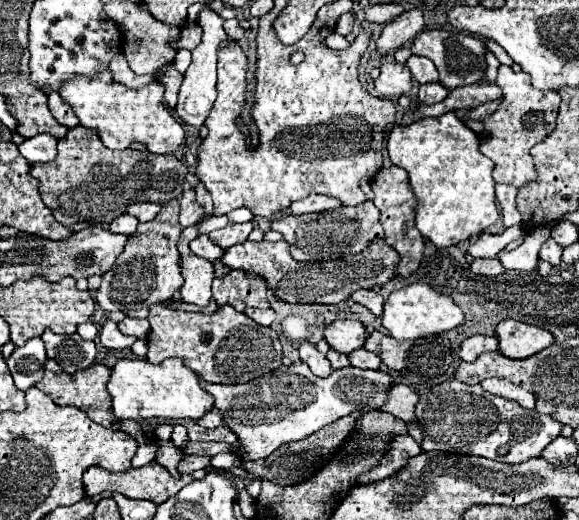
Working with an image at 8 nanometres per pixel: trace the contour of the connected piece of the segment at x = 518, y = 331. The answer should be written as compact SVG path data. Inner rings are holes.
M502 320L496 326L496 338L500 340L500 352L516 360L528 358L554 344L554 336L546 328L518 320Z

